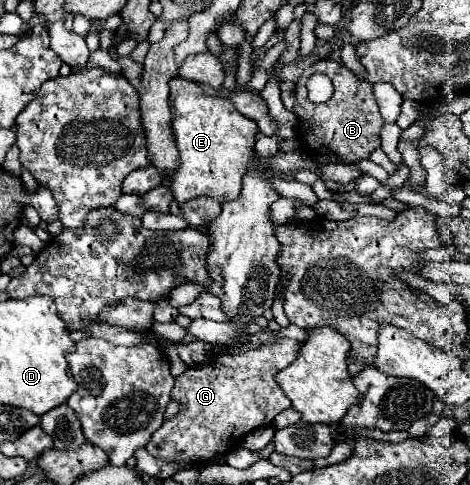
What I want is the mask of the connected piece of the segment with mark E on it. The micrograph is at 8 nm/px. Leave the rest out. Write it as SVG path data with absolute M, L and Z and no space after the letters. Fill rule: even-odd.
M182 77L170 81L172 131L180 155L178 169L170 175L170 191L178 203L186 203L198 195L208 195L220 203L232 201L242 191L242 177L254 153L258 125L244 117L228 99L206 95L198 83Z

